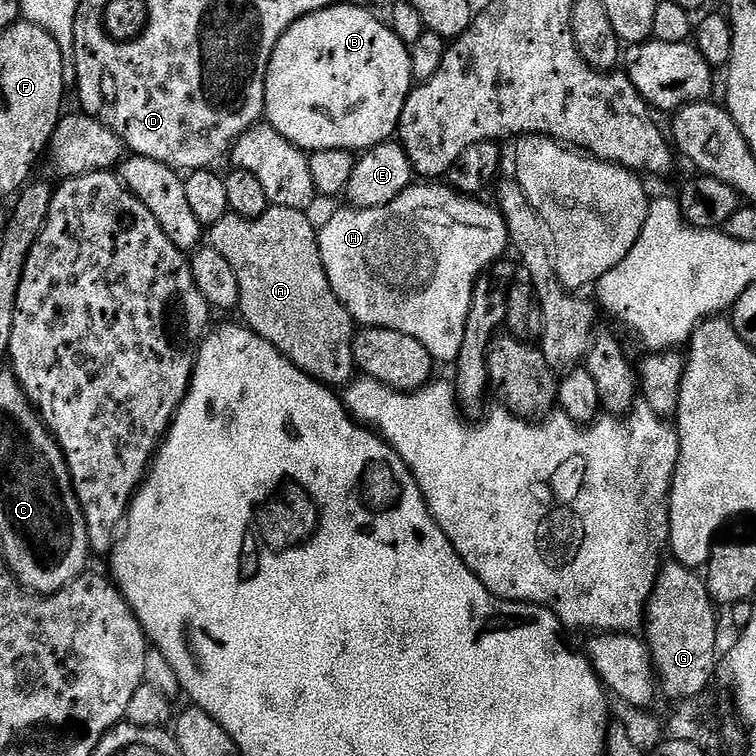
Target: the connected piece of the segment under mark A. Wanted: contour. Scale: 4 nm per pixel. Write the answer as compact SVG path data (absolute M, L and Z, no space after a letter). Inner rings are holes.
M275 206L269 207L257 220L244 220L241 216L227 214L211 225L210 244L218 250L218 254L222 254L222 258L226 258L226 262L230 262L234 270L240 291L238 312L244 315L243 323L273 344L307 376L325 386L337 386L346 383L356 368L356 360L352 356L354 321L330 286L322 266L317 229L312 229L306 217L304 212Z

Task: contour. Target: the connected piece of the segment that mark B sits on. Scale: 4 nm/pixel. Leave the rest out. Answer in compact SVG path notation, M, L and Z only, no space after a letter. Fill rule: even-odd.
M338 2L332 8L323 8L314 14L302 17L282 34L282 38L274 46L272 57L268 60L268 70L264 74L264 116L267 123L271 124L274 130L278 130L278 134L282 134L282 138L286 138L289 144L308 154L322 150L342 150L360 154L369 148L375 148L378 144L391 141L397 135L404 103L408 100L414 87L412 54L409 45L399 40L381 17L380 20L374 13L367 12L366 9L359 8L356 4Z

